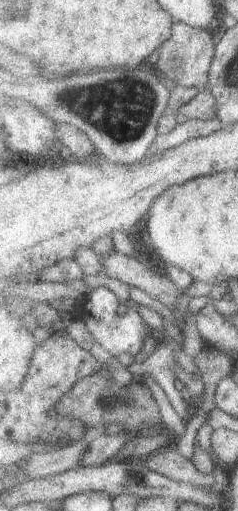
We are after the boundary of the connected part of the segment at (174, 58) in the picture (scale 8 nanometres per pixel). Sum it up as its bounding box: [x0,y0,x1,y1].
[159,22,218,89]

